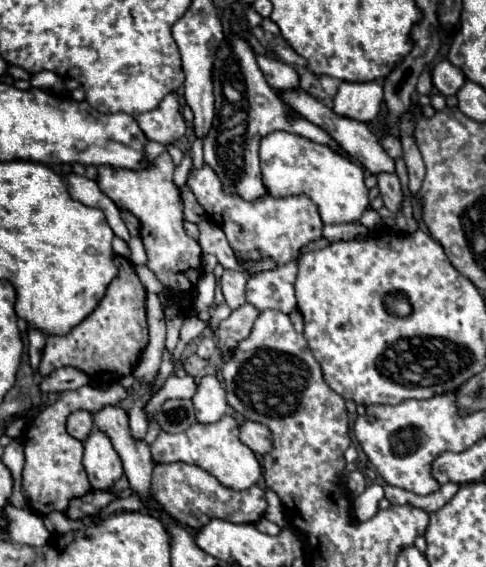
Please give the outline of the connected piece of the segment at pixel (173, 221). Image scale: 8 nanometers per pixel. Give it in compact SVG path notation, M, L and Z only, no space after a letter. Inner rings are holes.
M167 152L159 154L153 166L145 170L117 170L111 166L99 168L97 184L99 188L119 206L137 216L141 222L141 240L147 252L147 268L157 276L163 284L159 292L161 306L167 306L167 300L173 298L175 304L189 312L193 298L189 298L201 278L201 248L197 240L189 238L183 230L183 202L179 196L177 186L173 184L173 162Z

